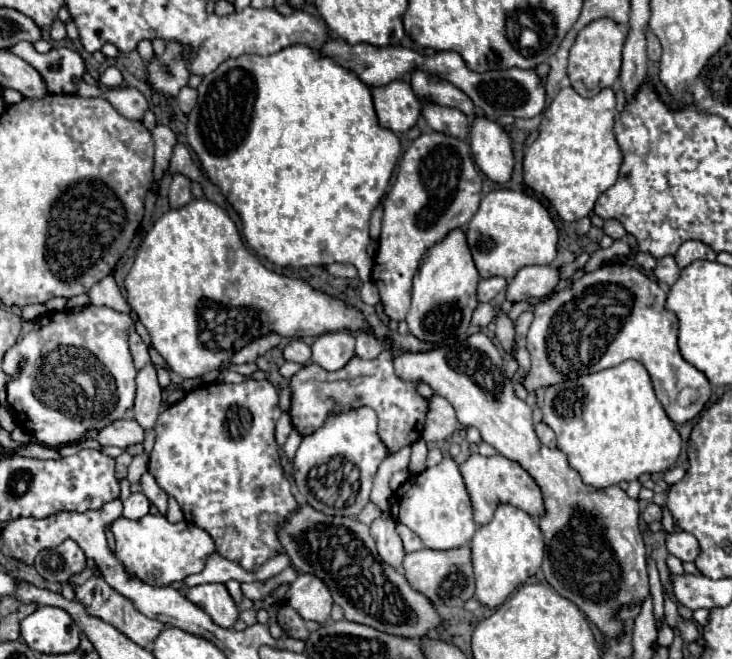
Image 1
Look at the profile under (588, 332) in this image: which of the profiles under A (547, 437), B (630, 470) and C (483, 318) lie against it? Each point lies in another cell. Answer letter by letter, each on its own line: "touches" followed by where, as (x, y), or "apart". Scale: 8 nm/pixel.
A: apart
B: touches (617, 365)
C: apart

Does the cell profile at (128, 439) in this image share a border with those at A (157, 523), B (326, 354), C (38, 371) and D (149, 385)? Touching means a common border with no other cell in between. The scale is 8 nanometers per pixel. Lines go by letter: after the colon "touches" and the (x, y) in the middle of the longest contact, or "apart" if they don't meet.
A: apart
B: apart
C: touches (111, 423)
D: touches (138, 423)

